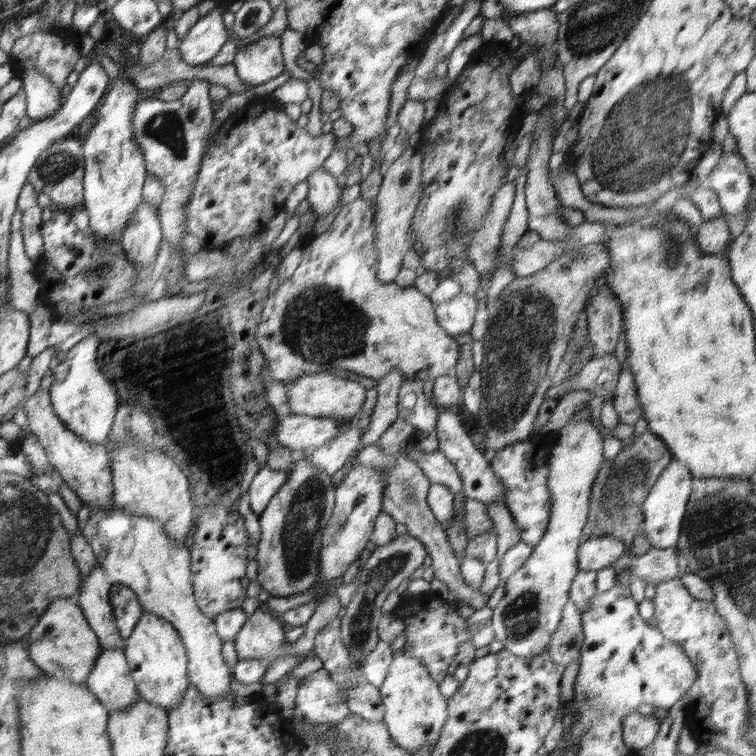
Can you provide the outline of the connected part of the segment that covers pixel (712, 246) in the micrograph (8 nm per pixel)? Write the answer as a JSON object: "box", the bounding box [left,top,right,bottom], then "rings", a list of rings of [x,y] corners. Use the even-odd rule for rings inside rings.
{"box":[696,212,732,255],"rings":[[[722,212],[714,219],[704,221],[696,230],[697,246],[699,246],[704,255],[722,254],[725,249],[729,248],[732,236],[728,231],[725,215]]]}

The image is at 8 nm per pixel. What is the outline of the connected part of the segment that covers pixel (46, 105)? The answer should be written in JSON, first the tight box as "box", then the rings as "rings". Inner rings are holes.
{"box":[21,67,63,123],"rings":[[[36,67],[21,69],[21,79],[21,89],[27,100],[27,115],[32,123],[56,116],[63,100],[59,93],[60,88],[50,82],[44,73],[40,74]]]}

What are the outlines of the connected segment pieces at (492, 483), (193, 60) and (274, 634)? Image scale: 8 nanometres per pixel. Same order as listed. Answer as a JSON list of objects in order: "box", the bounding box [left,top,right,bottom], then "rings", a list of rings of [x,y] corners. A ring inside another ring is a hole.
[{"box":[436,408,506,504],"rings":[[[438,408],[438,419],[436,419],[436,432],[438,434],[439,447],[442,452],[456,467],[463,479],[463,496],[466,499],[480,501],[484,504],[490,501],[506,502],[503,494],[501,481],[494,475],[489,463],[483,456],[481,446],[476,446],[471,436],[464,431],[464,425],[460,415],[450,408]]]},{"box":[177,5,228,65],"rings":[[[217,5],[210,14],[199,18],[182,38],[177,46],[179,56],[186,64],[198,65],[208,63],[228,41],[228,34],[222,21],[223,11]]]},{"box":[234,608,292,660],"rings":[[[260,608],[248,615],[244,626],[234,636],[237,660],[248,660],[272,656],[277,659],[292,650],[292,643],[286,643],[287,626],[274,614]]]}]

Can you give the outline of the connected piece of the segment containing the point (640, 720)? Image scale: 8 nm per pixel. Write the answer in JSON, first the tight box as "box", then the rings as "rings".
{"box":[622,712,661,754],"rings":[[[630,712],[622,723],[624,744],[634,754],[654,742],[661,726],[656,716],[644,716],[638,712]]]}

